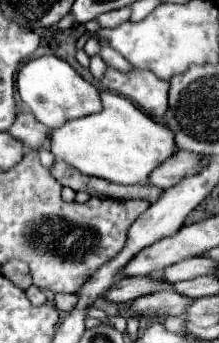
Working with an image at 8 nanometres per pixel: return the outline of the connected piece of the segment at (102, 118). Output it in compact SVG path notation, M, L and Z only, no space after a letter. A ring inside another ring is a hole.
M102 91L102 111L72 119L58 129L50 129L48 149L56 161L64 161L80 173L102 177L112 183L134 185L146 183L148 175L174 151L174 133L148 115L144 115L132 101L122 95Z

